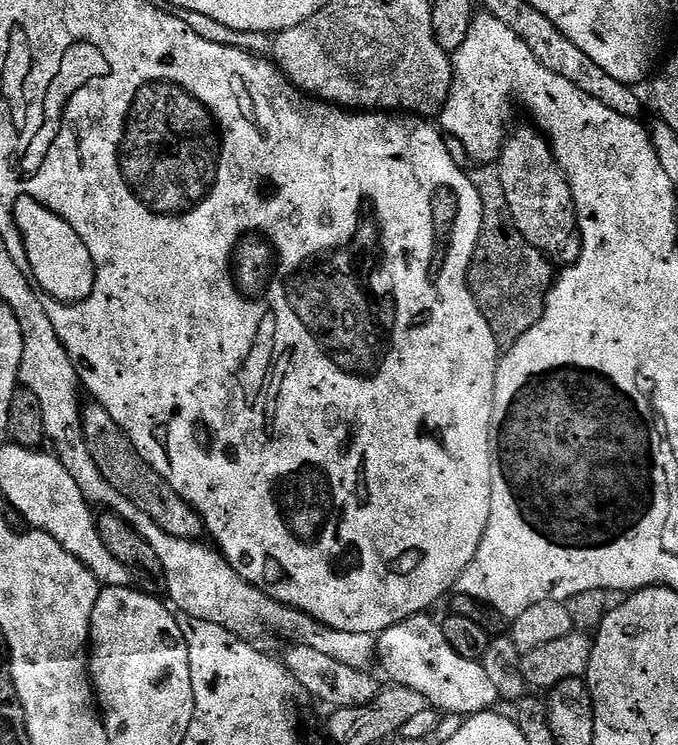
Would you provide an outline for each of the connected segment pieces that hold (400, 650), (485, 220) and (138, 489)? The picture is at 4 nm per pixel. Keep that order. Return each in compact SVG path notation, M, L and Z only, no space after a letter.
M428 614L411 616L379 633L376 641L378 664L392 675L391 683L410 686L410 690L418 690L418 694L422 694L422 698L426 698L429 705L441 714L453 712L454 715L460 716L459 718L467 718L476 715L477 712L495 709L496 703L501 703L502 698L494 682L490 682L490 674L486 674L483 663L479 660L462 658L462 654L458 654L458 650L454 650L454 646L446 642L443 627L437 621L435 624L430 617Z
M476 166L470 172L474 186L482 198L482 234L474 250L474 258L468 271L468 289L478 302L478 310L490 322L501 349L507 350L542 318L548 291L554 279L553 265L543 252L539 252L514 226L510 206L506 206L506 190L502 190L502 178L492 166Z
M95 402L83 405L80 429L94 466L98 466L102 478L114 486L119 496L127 498L134 507L142 510L142 514L149 516L159 528L174 538L199 541L205 535L200 516L141 458L128 435L117 426L114 418L110 418L110 414L106 414L102 405Z

